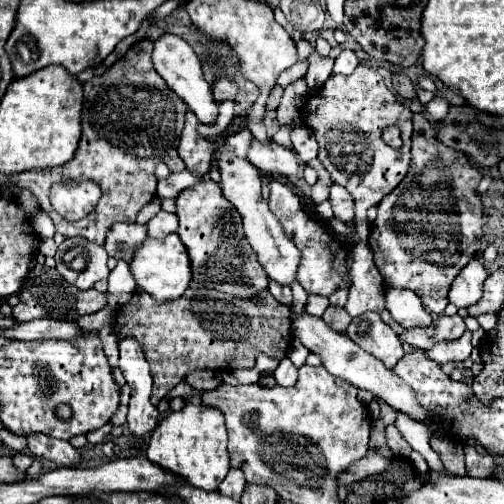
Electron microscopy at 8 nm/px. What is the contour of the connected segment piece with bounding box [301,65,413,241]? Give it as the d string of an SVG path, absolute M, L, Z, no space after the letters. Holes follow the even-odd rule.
M359 65L351 75L331 75L321 89L307 97L305 107L301 109L301 119L319 143L319 161L329 171L331 179L343 185L355 201L353 233L359 241L367 241L371 229L365 211L381 203L381 199L401 183L409 169L413 133L411 115L413 113L387 89L383 77L367 65ZM389 125L401 129L401 149L393 149L381 139L381 131Z

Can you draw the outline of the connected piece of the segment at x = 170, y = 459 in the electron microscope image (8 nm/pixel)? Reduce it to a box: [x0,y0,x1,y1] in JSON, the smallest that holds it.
[147,403,229,491]

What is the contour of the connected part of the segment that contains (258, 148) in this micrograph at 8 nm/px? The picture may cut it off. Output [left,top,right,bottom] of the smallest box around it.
[247,141,299,177]

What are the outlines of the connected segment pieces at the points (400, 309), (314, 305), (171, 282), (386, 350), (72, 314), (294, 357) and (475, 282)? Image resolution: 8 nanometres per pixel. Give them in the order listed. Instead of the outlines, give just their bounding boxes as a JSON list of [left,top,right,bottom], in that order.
[[385,289,433,327],[305,293,329,317],[129,233,193,301],[345,313,403,369],[13,265,107,321],[289,341,309,367],[449,257,489,307]]

